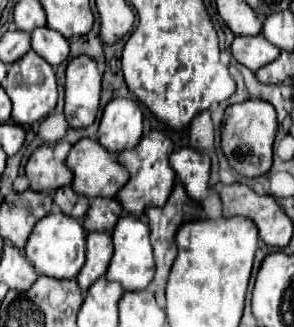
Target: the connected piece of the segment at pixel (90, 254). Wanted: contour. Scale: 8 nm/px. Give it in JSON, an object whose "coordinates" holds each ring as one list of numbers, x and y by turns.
{"coordinates":[[89,231,87,233,87,261,77,275,77,283,83,291,87,291,99,277,107,273,111,257,113,257,111,235,103,231]]}

